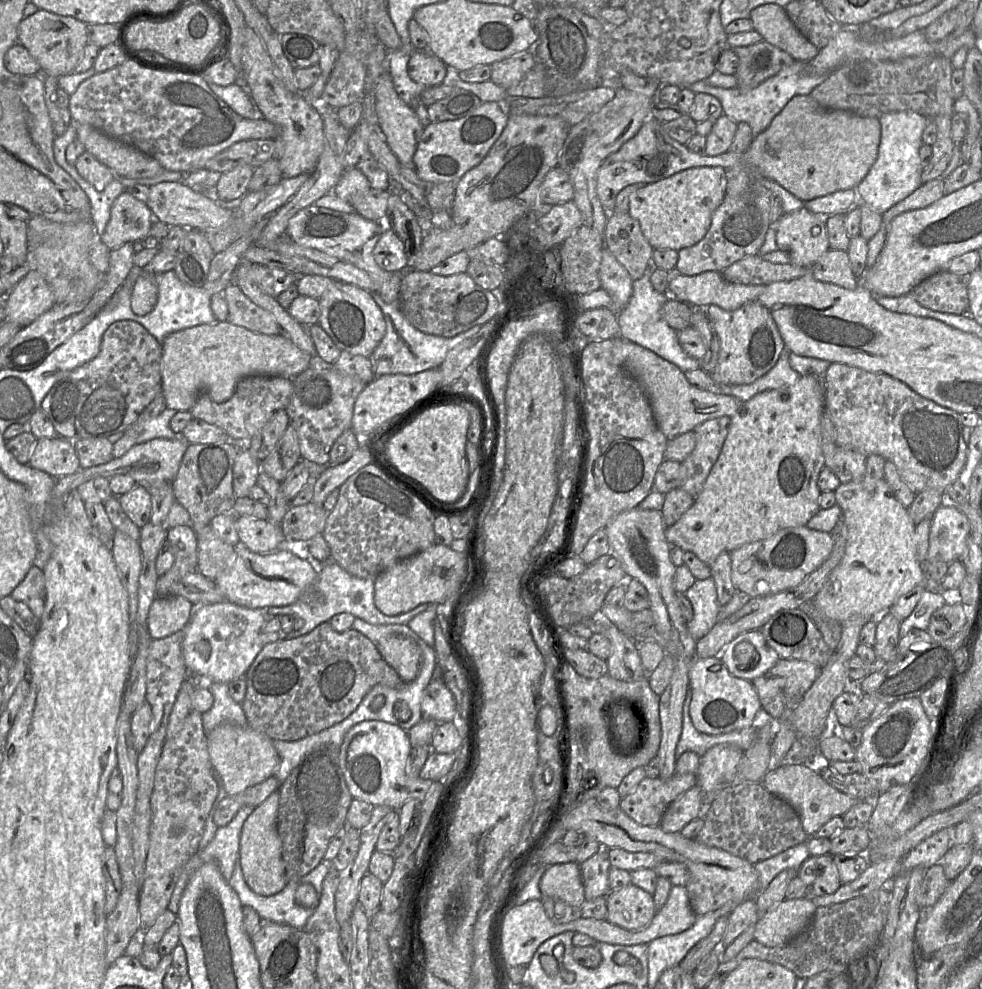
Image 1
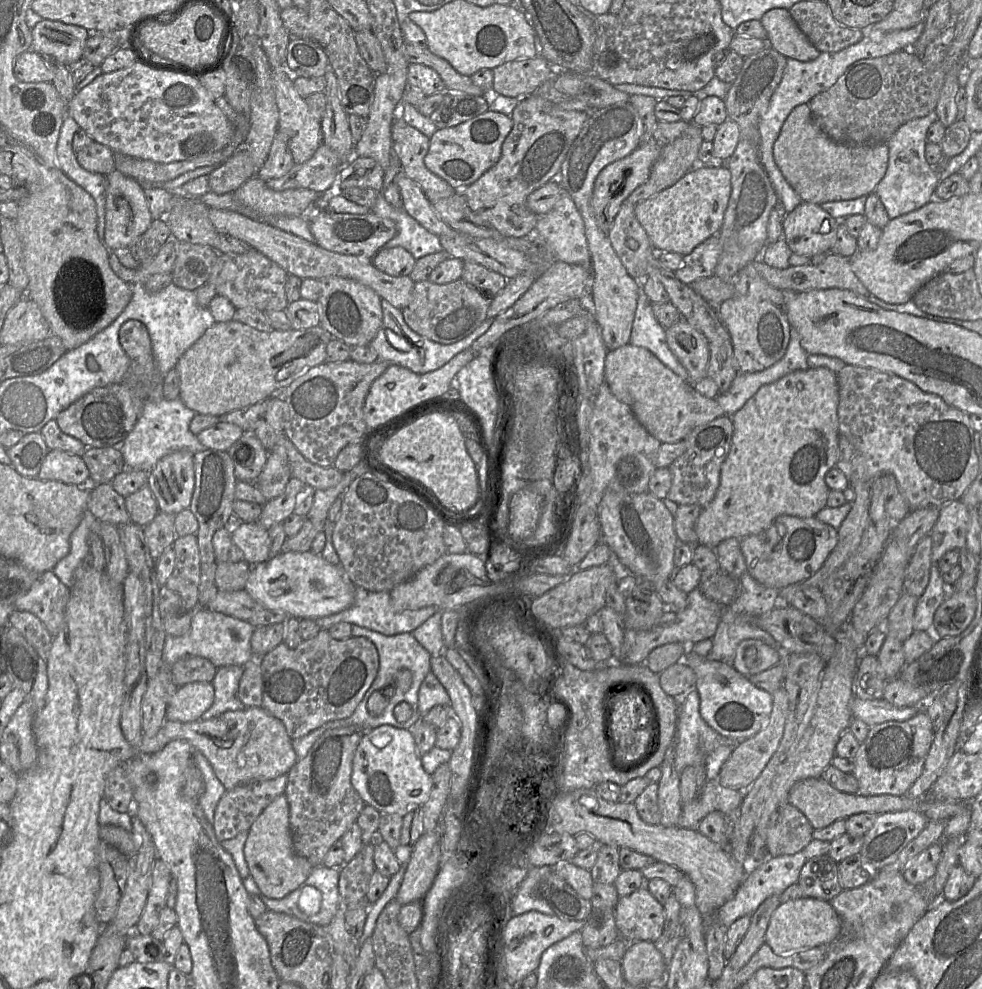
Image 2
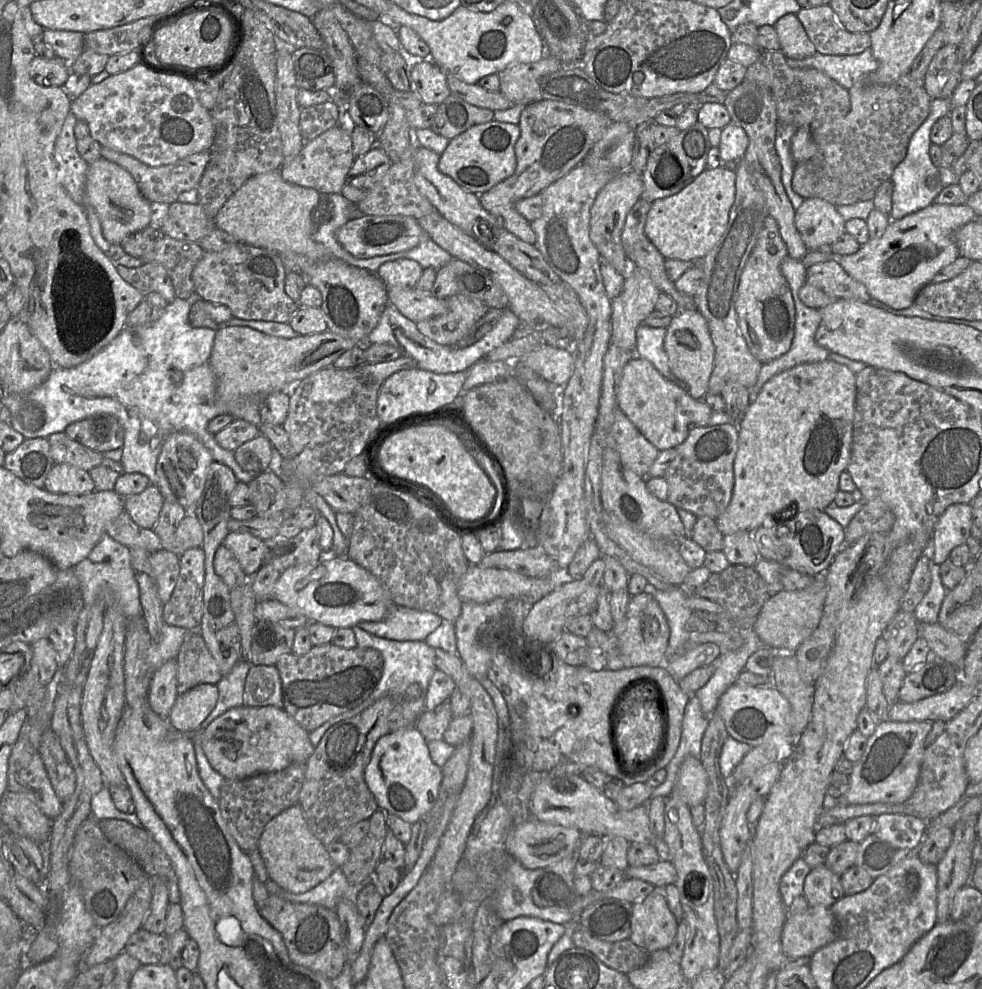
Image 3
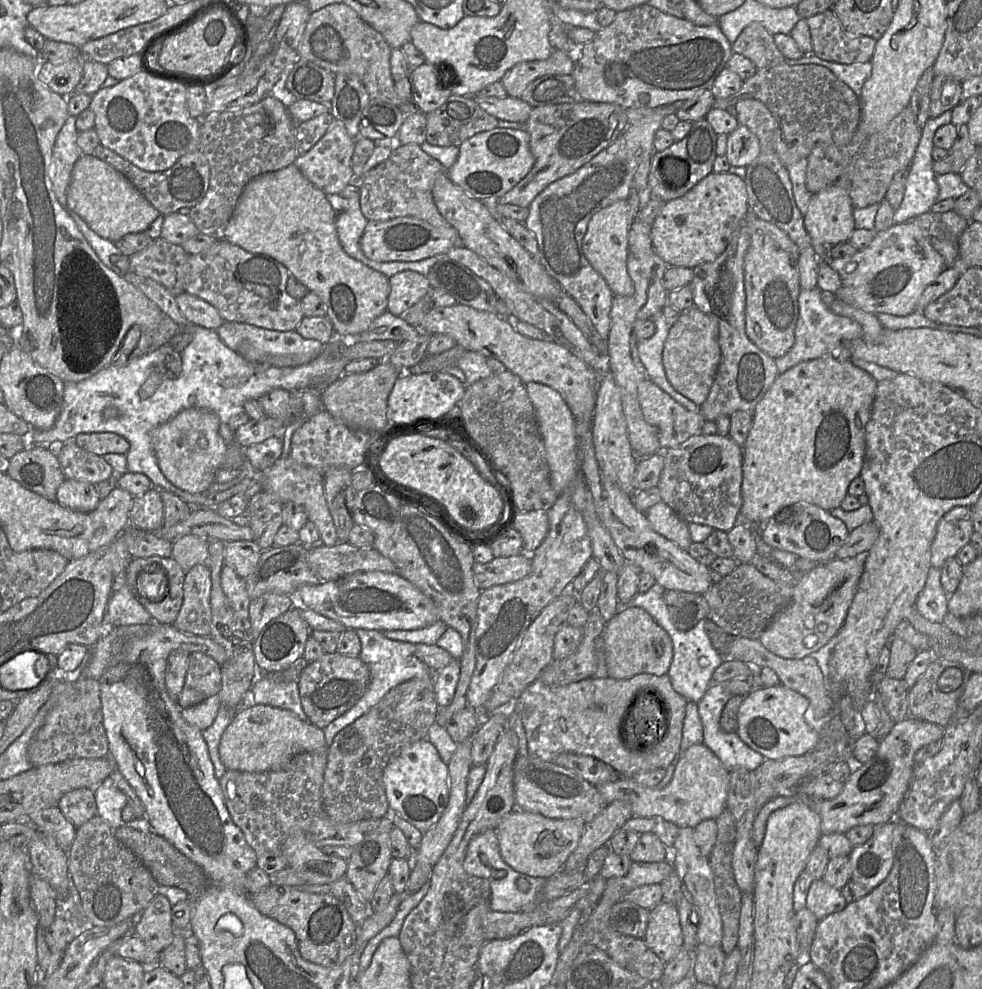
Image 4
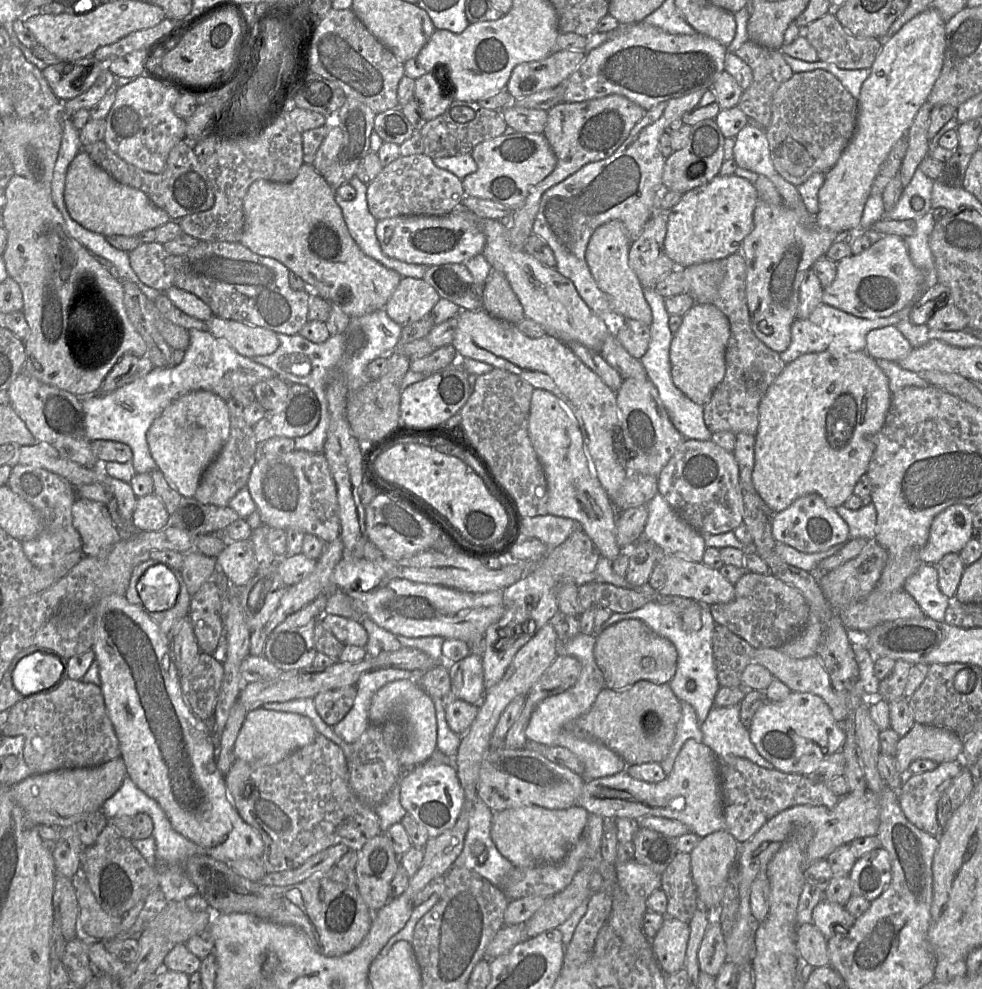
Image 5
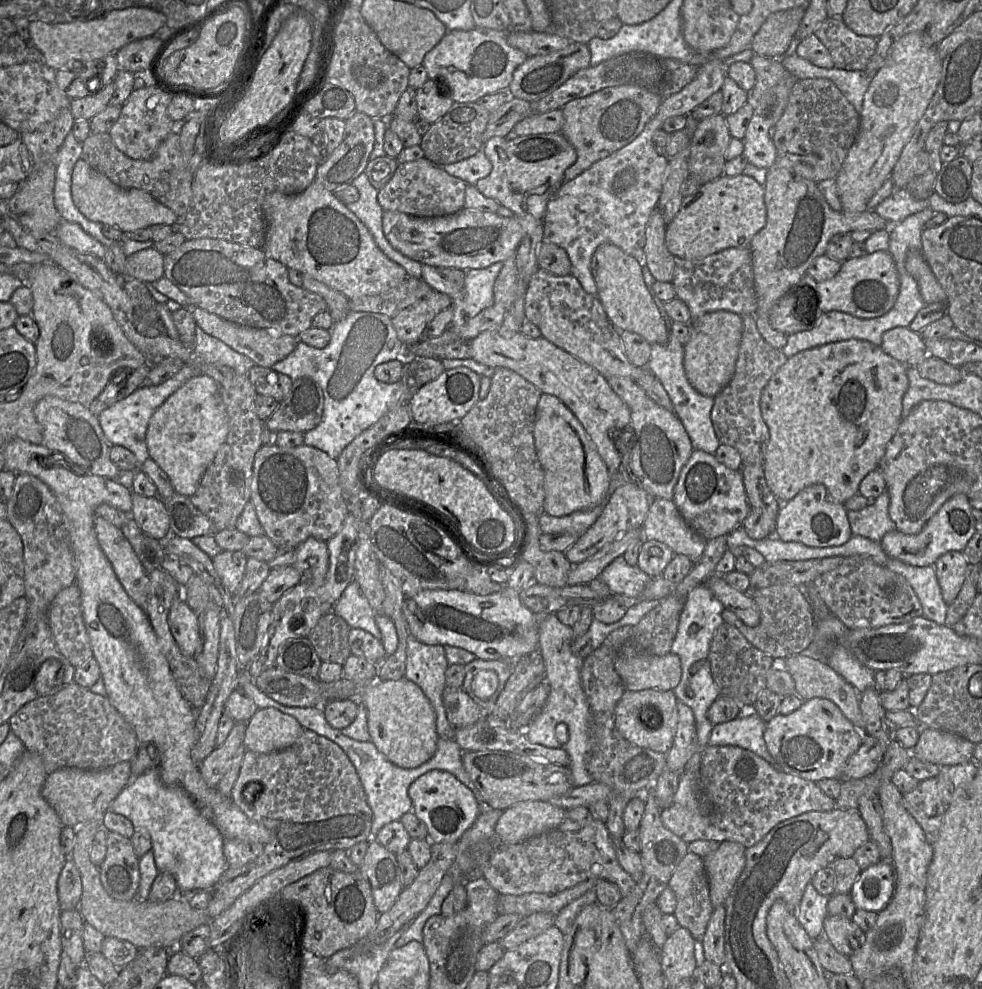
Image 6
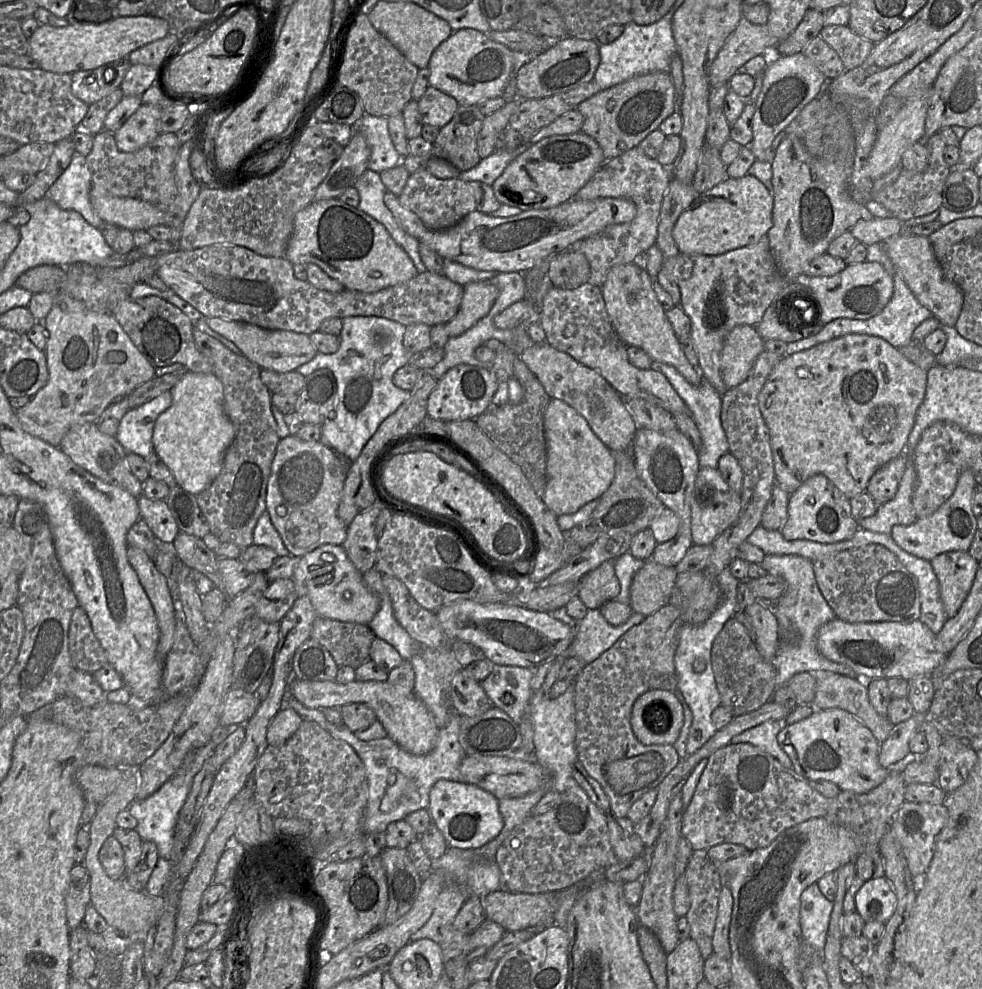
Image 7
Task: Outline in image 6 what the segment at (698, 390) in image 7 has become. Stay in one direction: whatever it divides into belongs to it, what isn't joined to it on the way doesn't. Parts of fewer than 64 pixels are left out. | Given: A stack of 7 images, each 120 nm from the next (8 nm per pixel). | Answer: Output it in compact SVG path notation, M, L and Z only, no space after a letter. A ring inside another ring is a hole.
M670 330L669 339L666 343L651 344L651 353L647 368L659 380L667 392L673 405L673 412L682 423L692 447L714 455L720 445L710 418L714 399L713 397L698 393L690 385L683 367L683 356L683 345L671 334Z

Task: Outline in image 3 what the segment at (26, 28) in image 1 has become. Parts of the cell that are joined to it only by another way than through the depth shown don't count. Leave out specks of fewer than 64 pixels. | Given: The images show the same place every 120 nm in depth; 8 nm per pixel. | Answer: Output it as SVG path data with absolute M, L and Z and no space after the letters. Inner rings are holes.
M43 30L41 38L52 48L56 58L65 63L74 62L84 50L84 34L77 31Z

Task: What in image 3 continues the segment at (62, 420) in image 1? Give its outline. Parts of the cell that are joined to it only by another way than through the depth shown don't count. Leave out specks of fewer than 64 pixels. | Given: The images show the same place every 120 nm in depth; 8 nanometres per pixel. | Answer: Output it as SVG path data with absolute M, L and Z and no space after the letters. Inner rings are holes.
M100 414L69 424L64 433L71 439L96 451L122 448L125 431L119 420L110 414Z

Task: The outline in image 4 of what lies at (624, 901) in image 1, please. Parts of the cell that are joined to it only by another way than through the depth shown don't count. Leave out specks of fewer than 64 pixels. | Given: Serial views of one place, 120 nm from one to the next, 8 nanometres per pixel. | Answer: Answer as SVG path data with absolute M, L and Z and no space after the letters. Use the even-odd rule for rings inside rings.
M662 901L649 911L644 941L664 963L675 958L684 937L676 905Z

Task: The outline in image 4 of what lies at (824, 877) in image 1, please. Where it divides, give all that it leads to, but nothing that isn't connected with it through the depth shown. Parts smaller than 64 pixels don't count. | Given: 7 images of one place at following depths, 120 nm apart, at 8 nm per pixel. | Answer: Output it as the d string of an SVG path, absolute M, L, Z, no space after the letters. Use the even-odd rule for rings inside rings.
M814 879L807 894L806 907L820 921L842 911L847 902L841 890L830 886L824 879Z

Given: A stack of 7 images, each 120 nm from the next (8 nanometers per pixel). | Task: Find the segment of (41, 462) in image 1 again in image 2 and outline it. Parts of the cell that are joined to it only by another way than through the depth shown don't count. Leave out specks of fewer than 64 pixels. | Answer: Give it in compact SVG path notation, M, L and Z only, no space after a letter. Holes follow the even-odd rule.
M50 450L47 453L37 477L44 481L91 486L89 471L82 456L62 450Z

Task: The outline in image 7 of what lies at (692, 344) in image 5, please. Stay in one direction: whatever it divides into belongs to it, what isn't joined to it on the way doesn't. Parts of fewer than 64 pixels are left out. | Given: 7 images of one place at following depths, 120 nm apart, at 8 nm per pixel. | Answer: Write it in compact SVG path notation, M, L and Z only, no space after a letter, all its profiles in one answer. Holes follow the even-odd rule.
M738 325L726 336L720 355L720 371L728 388L742 383L757 357L765 350L755 326Z

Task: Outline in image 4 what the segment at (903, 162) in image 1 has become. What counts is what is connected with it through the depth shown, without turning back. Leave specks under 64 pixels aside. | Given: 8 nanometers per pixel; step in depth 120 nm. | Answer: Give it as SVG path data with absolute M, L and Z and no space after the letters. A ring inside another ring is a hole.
M951 110L944 112L938 117L930 117L922 129L921 138L916 148L915 155L909 165L909 175L905 183L905 193L899 207L893 215L894 224L900 224L913 220L915 217L927 213L931 210L933 204L937 202L939 187L936 181L936 173L933 171L932 149L934 147L933 138L938 128L951 123Z

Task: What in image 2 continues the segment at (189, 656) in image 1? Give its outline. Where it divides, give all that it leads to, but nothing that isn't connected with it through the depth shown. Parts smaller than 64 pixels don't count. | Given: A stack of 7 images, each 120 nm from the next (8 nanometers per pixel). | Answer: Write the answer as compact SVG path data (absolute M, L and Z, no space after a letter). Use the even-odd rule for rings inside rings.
M198 607L191 619L190 630L182 636L165 636L162 650L162 662L172 666L185 656L200 656L211 661L217 668L229 665L245 666L254 656L251 651L251 636L255 627L246 621Z

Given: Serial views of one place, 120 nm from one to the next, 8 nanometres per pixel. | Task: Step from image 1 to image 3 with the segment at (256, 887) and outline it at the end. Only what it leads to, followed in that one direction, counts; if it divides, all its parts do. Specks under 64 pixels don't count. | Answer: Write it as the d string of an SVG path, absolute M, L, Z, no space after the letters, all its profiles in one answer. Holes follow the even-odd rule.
M299 804L287 808L266 824L258 842L258 851L269 879L294 894L309 891L336 869L326 846L310 831Z

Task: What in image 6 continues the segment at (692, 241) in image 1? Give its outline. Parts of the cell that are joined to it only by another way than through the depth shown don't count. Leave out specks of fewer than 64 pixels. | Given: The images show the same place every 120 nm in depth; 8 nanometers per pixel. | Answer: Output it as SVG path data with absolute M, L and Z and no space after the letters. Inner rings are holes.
M739 174L736 176L721 175L704 185L694 193L684 197L681 207L666 228L665 244L676 259L697 260L718 253L728 248L748 248L752 238L766 224L766 206L764 186L754 178Z

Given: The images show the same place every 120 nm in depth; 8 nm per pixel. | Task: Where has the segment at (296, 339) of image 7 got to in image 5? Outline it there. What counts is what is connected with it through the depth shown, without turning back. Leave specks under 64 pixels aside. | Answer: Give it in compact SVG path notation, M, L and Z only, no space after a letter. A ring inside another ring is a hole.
M212 316L206 325L214 337L225 339L242 356L270 355L274 353L279 340L274 331L250 324Z

